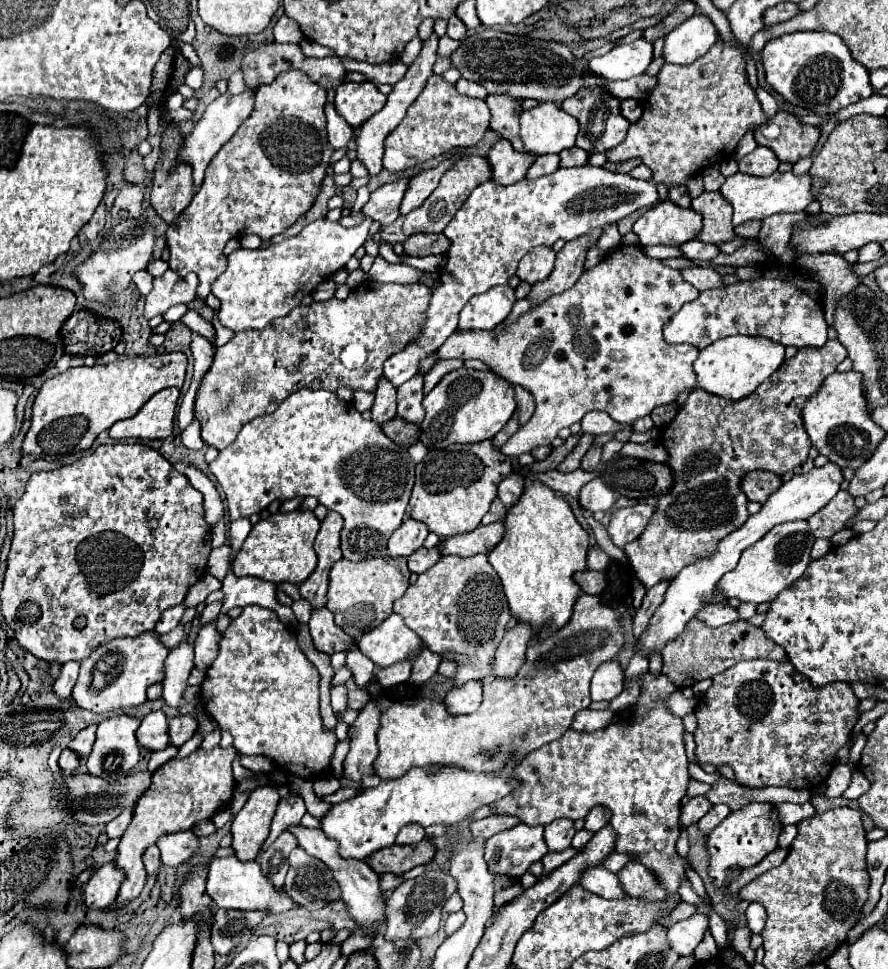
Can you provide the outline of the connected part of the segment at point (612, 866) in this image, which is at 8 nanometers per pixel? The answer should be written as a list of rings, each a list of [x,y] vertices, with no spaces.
[[[614,852],[614,854],[610,854],[610,856],[604,858],[602,866],[604,866],[606,870],[610,870],[610,872],[618,872],[628,860],[632,860],[632,858],[628,858],[626,854],[618,854],[618,852]]]

